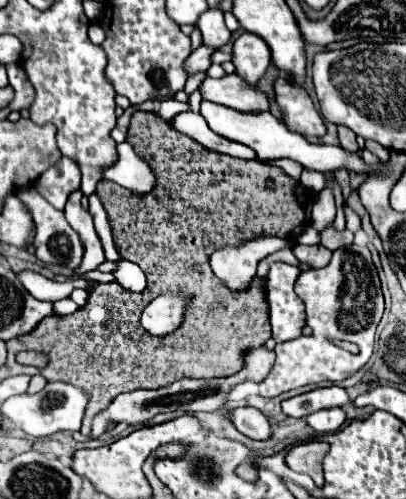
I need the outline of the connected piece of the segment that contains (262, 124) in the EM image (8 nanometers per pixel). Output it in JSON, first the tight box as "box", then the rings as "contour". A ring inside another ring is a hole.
{"box":[201,100,387,174],"contour":[[[203,100],[201,102],[201,114],[203,118],[209,122],[209,128],[225,138],[233,138],[235,142],[247,144],[249,148],[253,148],[257,152],[257,158],[261,162],[267,160],[277,160],[277,158],[291,158],[295,162],[299,162],[305,170],[313,170],[313,172],[337,172],[337,170],[347,170],[347,172],[355,172],[355,174],[383,174],[387,170],[387,166],[383,162],[375,162],[375,164],[365,164],[365,160],[349,150],[343,150],[341,146],[329,146],[329,144],[313,144],[309,142],[305,136],[291,132],[281,120],[277,120],[273,114],[237,114],[237,110],[229,110],[227,106],[221,104],[213,104]]]}

